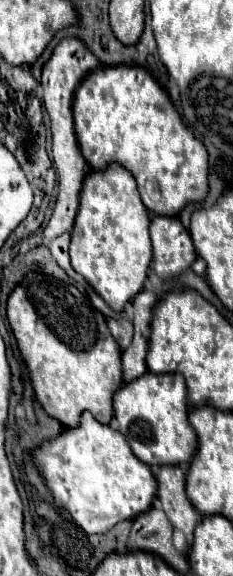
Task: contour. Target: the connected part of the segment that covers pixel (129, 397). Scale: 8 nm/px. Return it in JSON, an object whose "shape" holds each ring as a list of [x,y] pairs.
{"shape":[[[146,373],[126,385],[114,395],[114,417],[120,423],[120,433],[130,441],[132,453],[146,465],[186,465],[192,461],[198,439],[188,423],[186,381],[180,373]]]}

